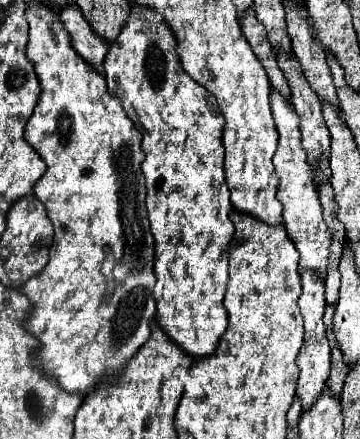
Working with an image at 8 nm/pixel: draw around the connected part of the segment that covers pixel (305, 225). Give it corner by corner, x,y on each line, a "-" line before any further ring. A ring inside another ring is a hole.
271,91
271,113
275,119
275,127
279,131
279,149
273,157
273,165
275,165
275,171
281,181
279,189
277,189
277,199
283,203
283,225
287,229
287,235
295,243
297,251
301,253
299,269
313,269
319,279
325,279
331,231
327,229
327,225
323,221
323,209
319,203
317,187
311,179
307,155
301,145
299,117
293,113
291,103
283,101
283,97
279,97
279,93
275,93
275,91

